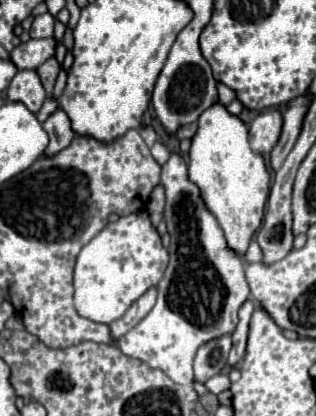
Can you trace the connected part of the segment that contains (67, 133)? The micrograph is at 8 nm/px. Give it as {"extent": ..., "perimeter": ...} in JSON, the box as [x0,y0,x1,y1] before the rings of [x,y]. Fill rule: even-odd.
{"extent":[43,107,75,155],"perimeter":[[[61,107],[47,117],[43,127],[49,135],[49,145],[47,145],[47,151],[45,151],[47,155],[55,155],[63,147],[67,147],[75,137],[75,133],[71,129],[71,121],[69,121],[67,113]]]}

